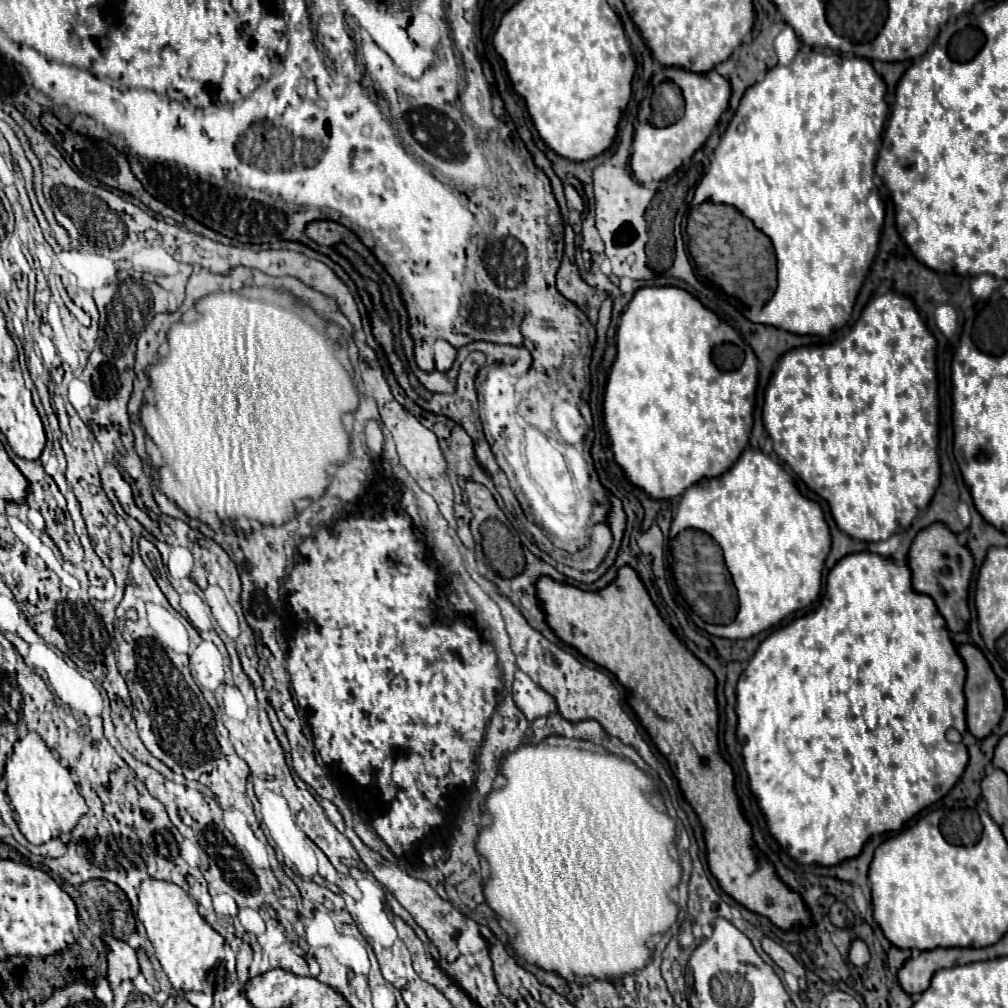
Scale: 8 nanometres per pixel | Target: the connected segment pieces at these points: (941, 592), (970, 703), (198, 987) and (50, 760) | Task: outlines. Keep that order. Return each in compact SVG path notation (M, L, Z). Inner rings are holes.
M931 524L921 530L909 550L907 566L911 570L913 590L919 594L927 594L933 598L937 610L947 622L951 632L963 632L969 624L969 608L967 608L967 588L973 572L973 556L971 552L959 544L957 536L947 530L943 524Z
M961 644L957 648L959 656L965 662L967 668L967 680L965 680L965 698L967 698L967 728L975 738L985 738L987 734L991 734L991 730L999 724L1003 710L1005 710L1005 698L1003 698L1003 688L997 680L997 676L993 674L993 670L989 668L989 662L985 660L985 656L981 654L979 648L975 648L973 644Z
M147 878L139 890L139 920L143 922L147 936L155 948L155 956L161 962L169 982L181 992L211 992L215 988L215 966L223 958L225 938L217 934L205 918L197 912L197 902L177 884Z
M29 732L13 746L13 754L5 766L5 780L7 796L17 812L19 830L31 844L39 846L59 838L61 832L71 832L79 818L87 812L87 804L81 798L77 784L71 780L69 770L53 758L51 750L35 732Z

